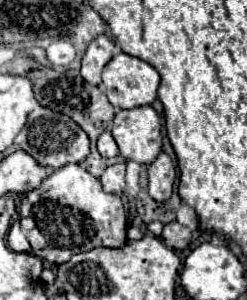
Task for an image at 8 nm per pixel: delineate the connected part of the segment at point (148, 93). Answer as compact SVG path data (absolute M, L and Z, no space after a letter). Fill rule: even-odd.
M122 52L104 66L102 84L114 108L130 110L156 100L160 76L148 62Z

